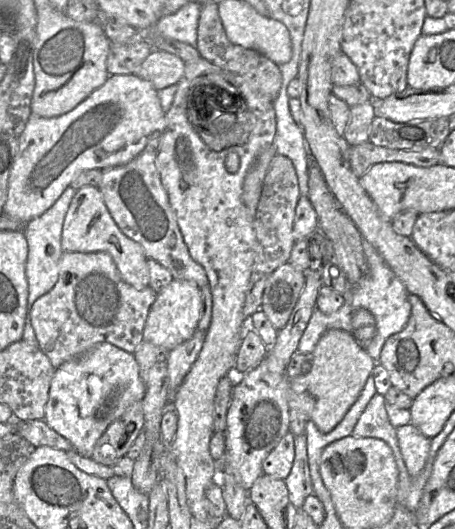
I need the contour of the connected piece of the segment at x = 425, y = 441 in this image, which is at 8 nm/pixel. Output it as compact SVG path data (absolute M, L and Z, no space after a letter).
M410 423L397 427L396 434L408 473L414 477L422 471L427 462L431 439Z

